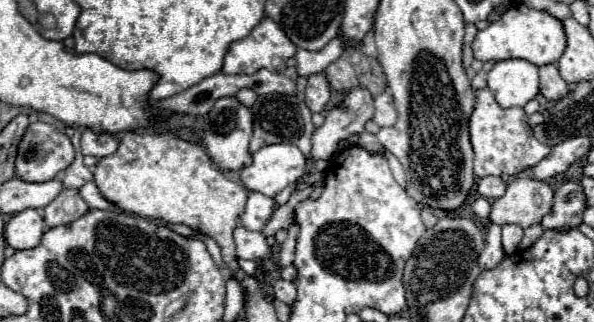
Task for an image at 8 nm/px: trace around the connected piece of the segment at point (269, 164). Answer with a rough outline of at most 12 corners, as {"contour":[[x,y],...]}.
{"contour":[[294,143],[266,145],[240,171],[248,191],[276,197],[306,171]]}

